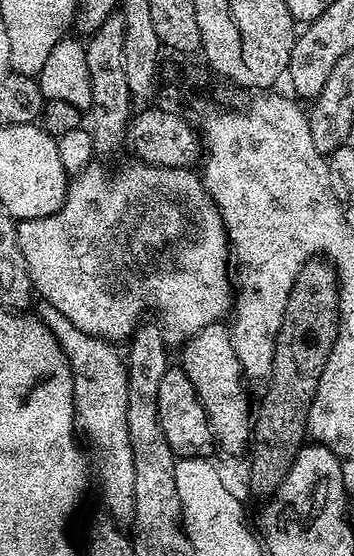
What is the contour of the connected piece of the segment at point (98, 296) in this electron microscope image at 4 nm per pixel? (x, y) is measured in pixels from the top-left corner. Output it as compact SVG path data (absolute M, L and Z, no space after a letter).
M91 162L78 176L69 181L66 189L66 200L60 206L58 212L48 217L40 217L38 220L19 220L16 227L18 230L18 245L22 251L24 262L28 266L30 282L35 293L38 292L43 301L56 308L72 326L86 332L92 337L98 337L107 342L114 340L129 341L135 329L138 328L145 312L155 312L158 315L157 323L160 325L166 343L170 346L178 346L195 336L204 326L217 324L231 311L232 308L232 272L226 269L232 260L230 238L226 234L226 223L222 221L222 213L214 205L206 184L201 175L193 167L189 168L165 168L160 164L148 164L133 162L118 168L115 172L109 172L101 168L98 162Z

